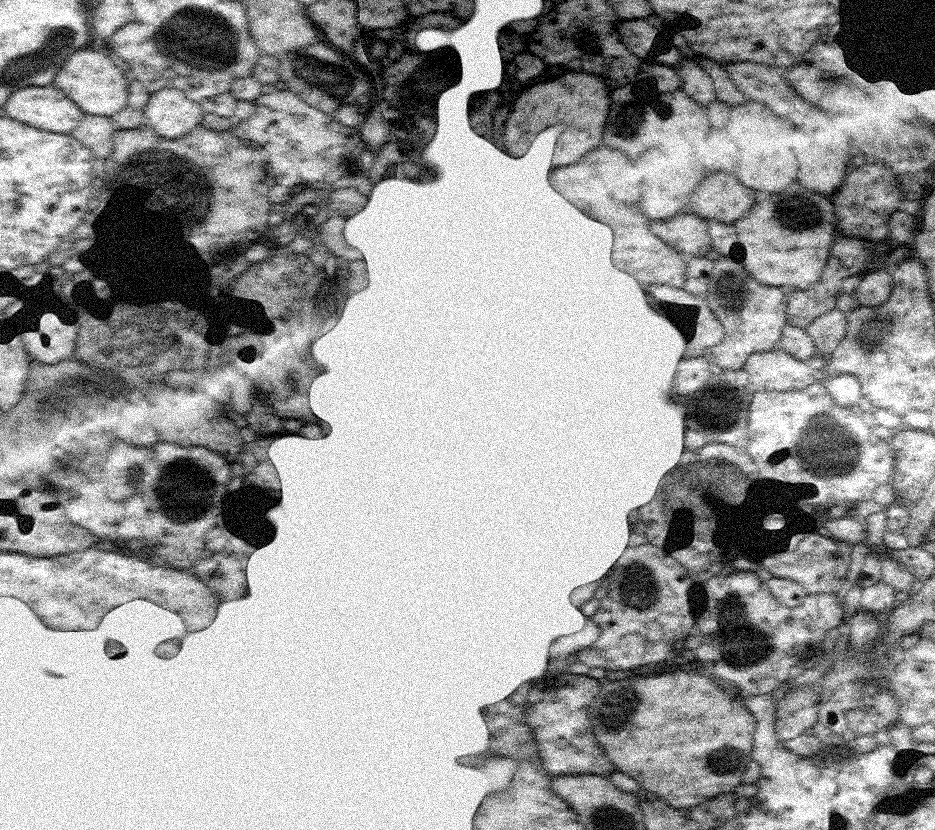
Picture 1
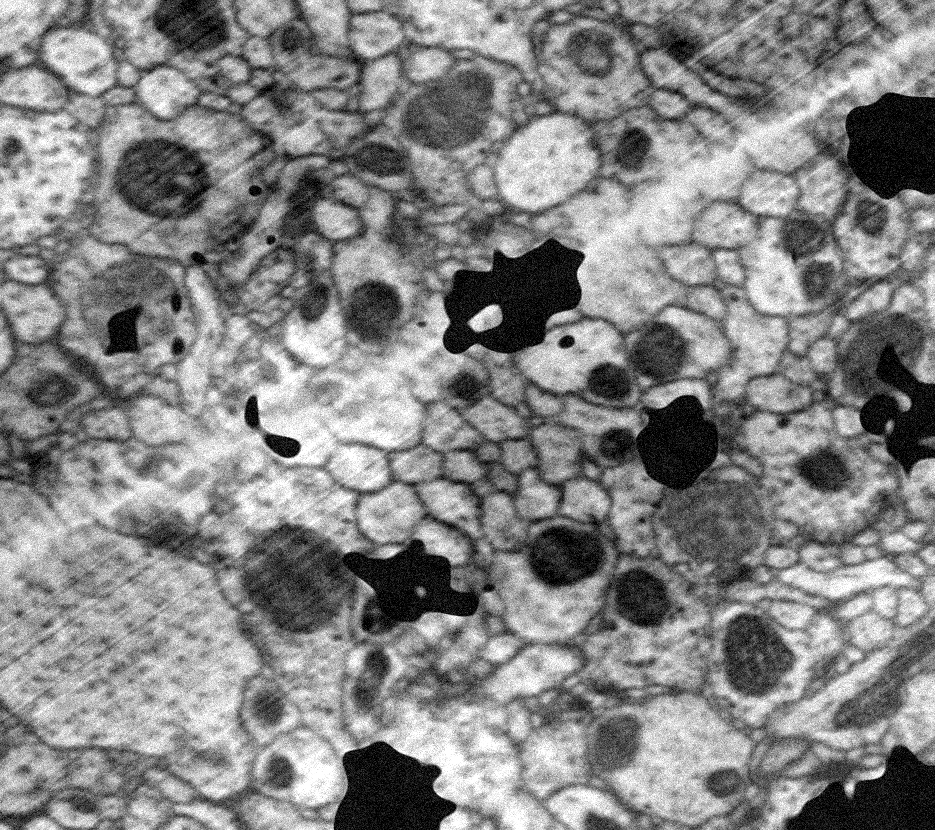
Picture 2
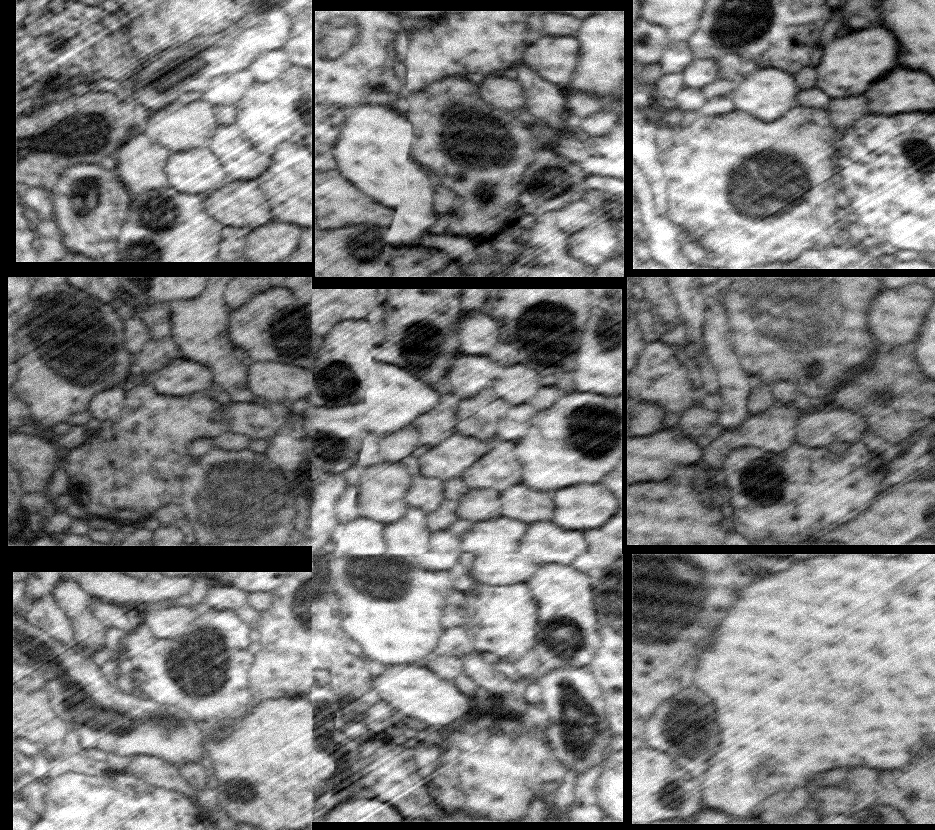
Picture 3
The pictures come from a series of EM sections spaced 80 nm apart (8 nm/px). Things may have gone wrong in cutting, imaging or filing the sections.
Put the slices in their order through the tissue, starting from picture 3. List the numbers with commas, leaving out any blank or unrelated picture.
3, 2, 1

